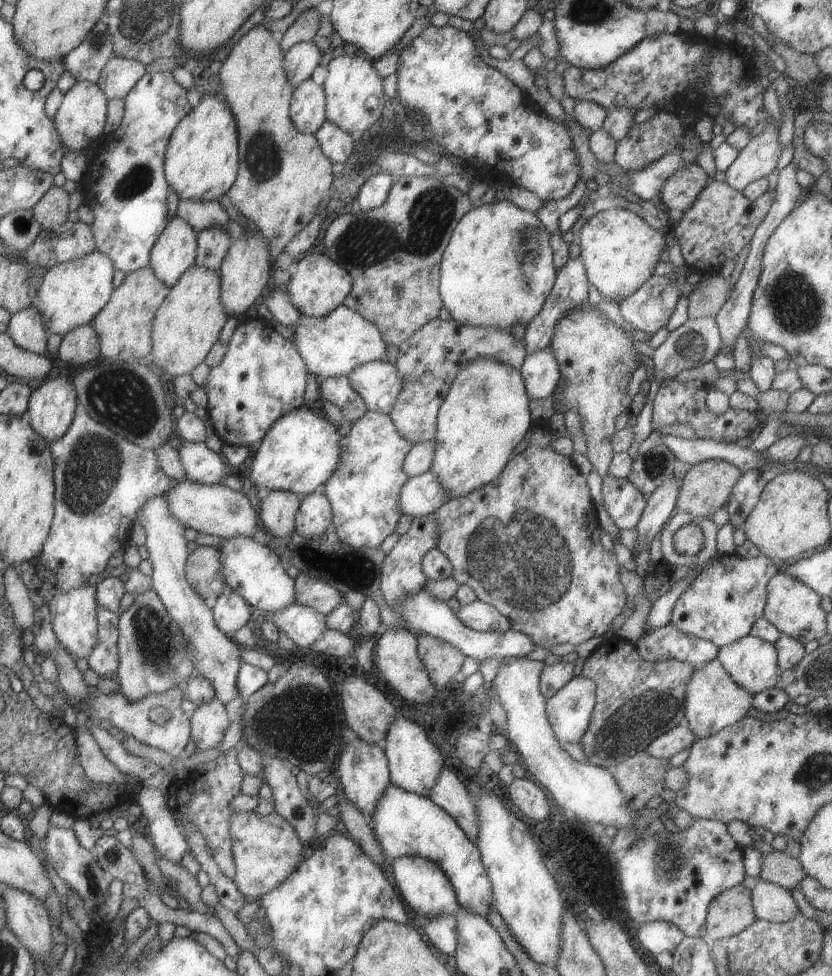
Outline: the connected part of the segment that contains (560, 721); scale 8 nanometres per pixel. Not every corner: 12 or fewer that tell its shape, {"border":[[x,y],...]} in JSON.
{"border":[[580,674],[545,700],[559,747],[585,764],[577,742],[595,706],[595,683]]}

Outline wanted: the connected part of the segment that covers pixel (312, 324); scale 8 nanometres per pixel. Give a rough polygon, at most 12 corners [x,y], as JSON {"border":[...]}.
{"border":[[343,303],[287,336],[317,380],[383,361],[375,324]]}

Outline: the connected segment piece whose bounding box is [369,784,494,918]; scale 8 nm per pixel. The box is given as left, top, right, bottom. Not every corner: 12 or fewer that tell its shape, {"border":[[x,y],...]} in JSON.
{"border":[[388,784],[369,824],[386,858],[419,855],[487,918],[479,850],[445,810]]}

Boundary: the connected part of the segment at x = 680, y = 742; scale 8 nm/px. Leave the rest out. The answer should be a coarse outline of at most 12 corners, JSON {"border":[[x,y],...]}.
{"border":[[679,724],[654,738],[646,753],[669,759],[693,744],[693,734]]}

